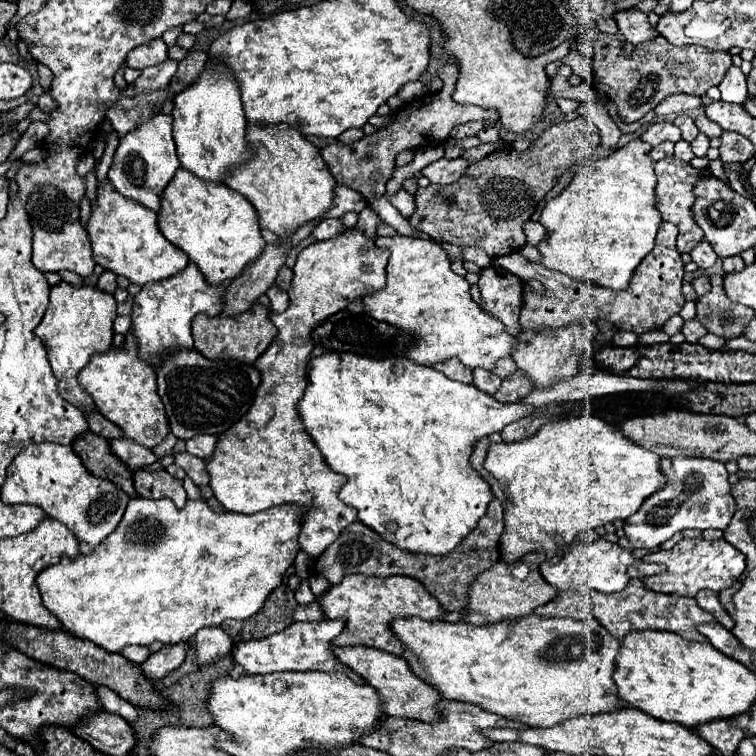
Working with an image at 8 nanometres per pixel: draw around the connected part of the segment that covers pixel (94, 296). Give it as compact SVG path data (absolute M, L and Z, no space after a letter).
M59 282L51 288L49 306L45 318L37 326L37 336L49 348L49 362L53 366L53 374L59 380L59 394L77 406L79 410L95 410L93 398L79 386L79 372L85 368L95 354L103 354L111 348L113 342L113 320L117 318L117 302L113 294L99 290L97 286L71 286L67 282Z

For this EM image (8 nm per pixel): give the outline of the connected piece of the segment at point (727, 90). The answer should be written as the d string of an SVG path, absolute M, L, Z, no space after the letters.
M731 66L723 78L723 82L719 84L721 90L721 100L727 104L745 104L747 100L747 84L745 84L745 76L741 72L741 68Z

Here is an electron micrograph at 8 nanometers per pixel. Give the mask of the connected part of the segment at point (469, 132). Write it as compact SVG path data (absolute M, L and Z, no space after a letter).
M469 122L469 124L461 124L461 126L455 126L451 130L451 138L455 140L461 140L461 138L467 138L467 136L475 136L481 128L485 128L487 122Z

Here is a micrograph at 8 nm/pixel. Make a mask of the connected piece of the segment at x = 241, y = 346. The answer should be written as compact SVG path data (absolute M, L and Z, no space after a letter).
M255 302L253 304L253 312L241 312L237 316L207 316L207 314L199 314L193 320L193 340L195 340L195 348L207 358L215 360L239 360L245 364L253 364L265 350L267 346L273 342L273 338L277 336L277 328L271 324L269 318L269 308L265 308L263 304Z

